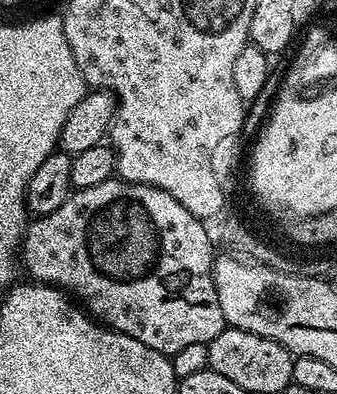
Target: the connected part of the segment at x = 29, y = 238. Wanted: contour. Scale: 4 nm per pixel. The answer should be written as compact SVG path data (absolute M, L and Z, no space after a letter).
M111 178L100 182L100 186L88 186L71 191L70 197L52 214L39 216L29 221L24 232L24 239L20 245L21 259L26 259L26 268L30 271L29 279L40 284L51 284L54 288L61 288L69 294L93 319L103 323L116 332L123 332L125 336L136 338L136 342L144 342L152 350L162 352L168 357L173 357L184 346L193 346L194 343L210 344L227 327L224 314L220 310L220 298L214 285L214 262L216 248L212 243L212 237L205 233L201 220L194 216L172 194L164 190L154 188L151 184L127 184L121 178Z

